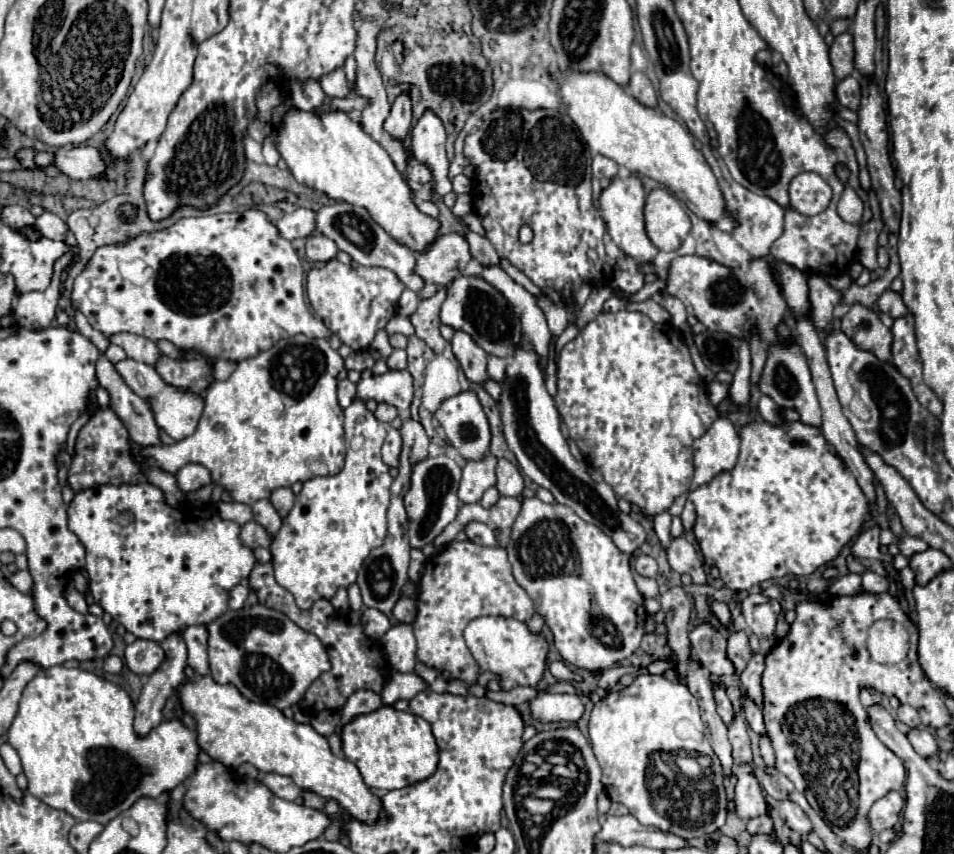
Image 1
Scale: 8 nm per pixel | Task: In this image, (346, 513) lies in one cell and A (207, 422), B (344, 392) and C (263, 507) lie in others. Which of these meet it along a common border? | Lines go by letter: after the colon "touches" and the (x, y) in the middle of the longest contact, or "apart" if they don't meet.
A: touches (327, 474)
B: touches (350, 403)
C: touches (279, 528)

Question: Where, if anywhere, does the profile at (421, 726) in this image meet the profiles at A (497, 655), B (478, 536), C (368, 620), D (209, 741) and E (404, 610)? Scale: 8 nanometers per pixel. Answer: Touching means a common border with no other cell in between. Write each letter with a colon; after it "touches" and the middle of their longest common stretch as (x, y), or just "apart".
A: apart
B: apart
C: apart
D: touches (358, 771)
E: apart

